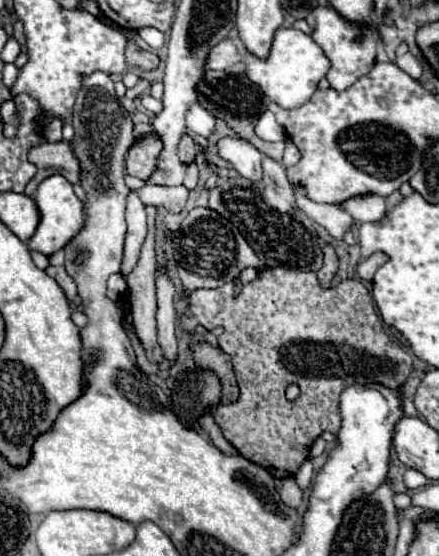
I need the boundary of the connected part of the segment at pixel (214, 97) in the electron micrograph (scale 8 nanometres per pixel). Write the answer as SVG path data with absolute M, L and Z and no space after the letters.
M207 72L205 80L199 84L199 100L201 100L201 106L215 110L215 116L221 116L241 138L247 138L261 152L265 150L267 156L271 156L275 160L283 158L283 148L285 148L283 142L263 142L255 134L255 116L259 116L259 114L255 114L255 110L267 110L271 100L263 94L261 86L257 86L255 82L249 82L247 76L243 76L243 74L235 76L235 74L227 74L227 72Z

